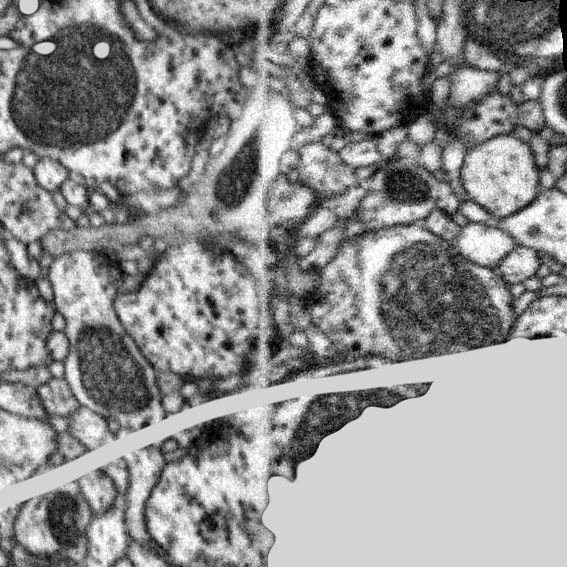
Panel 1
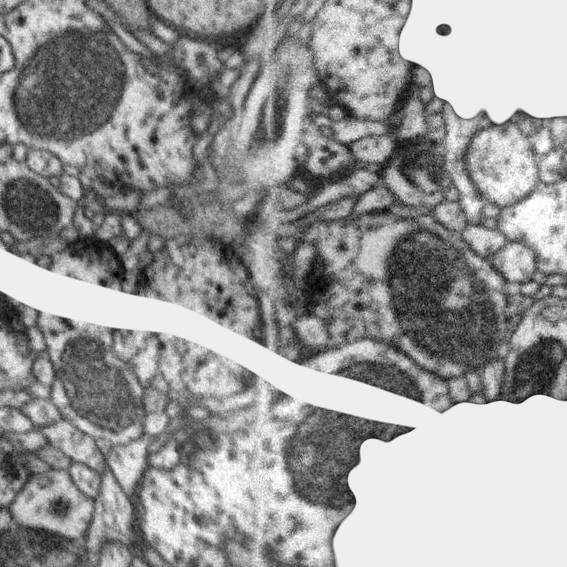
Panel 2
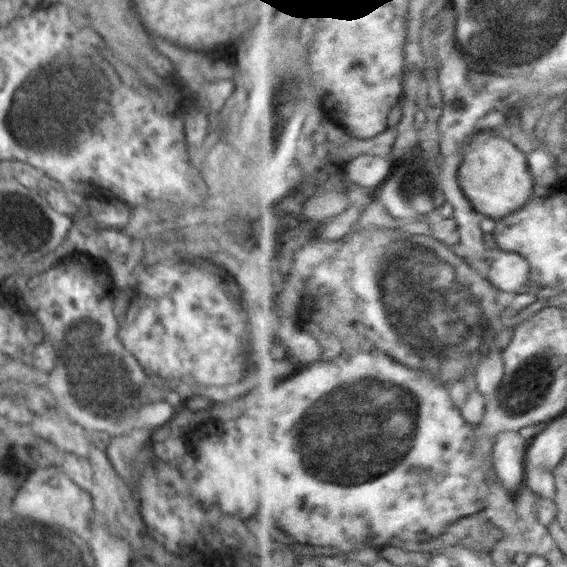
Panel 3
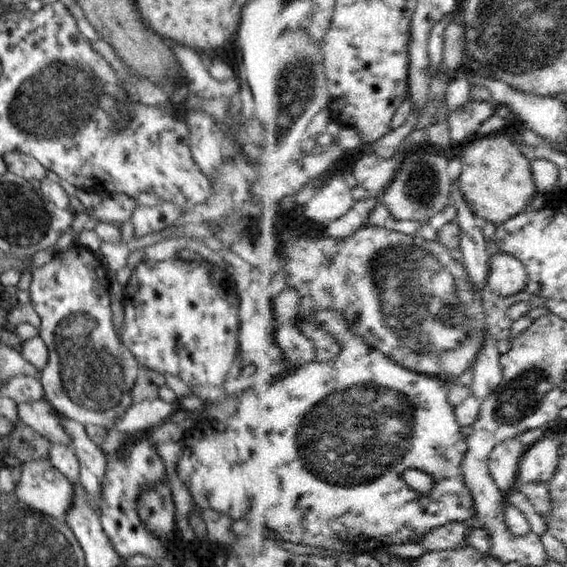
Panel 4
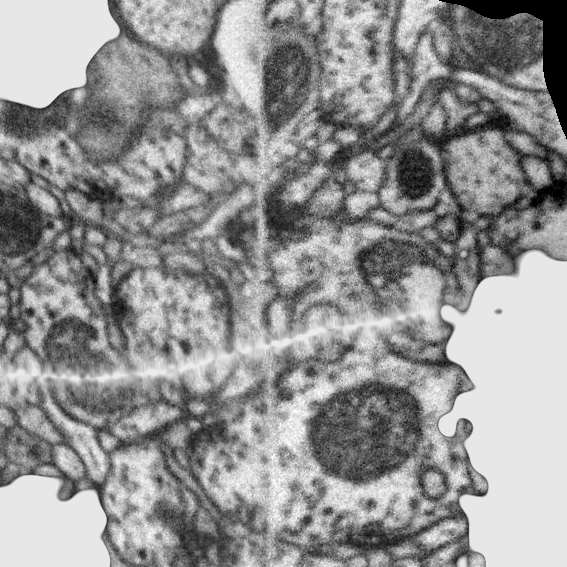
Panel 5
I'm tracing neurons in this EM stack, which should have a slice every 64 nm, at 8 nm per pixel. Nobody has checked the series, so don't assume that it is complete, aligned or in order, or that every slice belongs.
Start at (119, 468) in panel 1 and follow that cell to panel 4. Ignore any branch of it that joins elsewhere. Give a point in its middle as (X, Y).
(41, 417)

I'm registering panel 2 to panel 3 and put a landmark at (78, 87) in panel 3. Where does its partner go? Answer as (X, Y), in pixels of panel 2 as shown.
(84, 70)

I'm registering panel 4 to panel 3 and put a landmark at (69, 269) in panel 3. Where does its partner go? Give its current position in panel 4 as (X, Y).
(70, 263)

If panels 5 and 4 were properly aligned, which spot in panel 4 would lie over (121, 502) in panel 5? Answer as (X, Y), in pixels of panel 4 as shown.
(110, 498)

